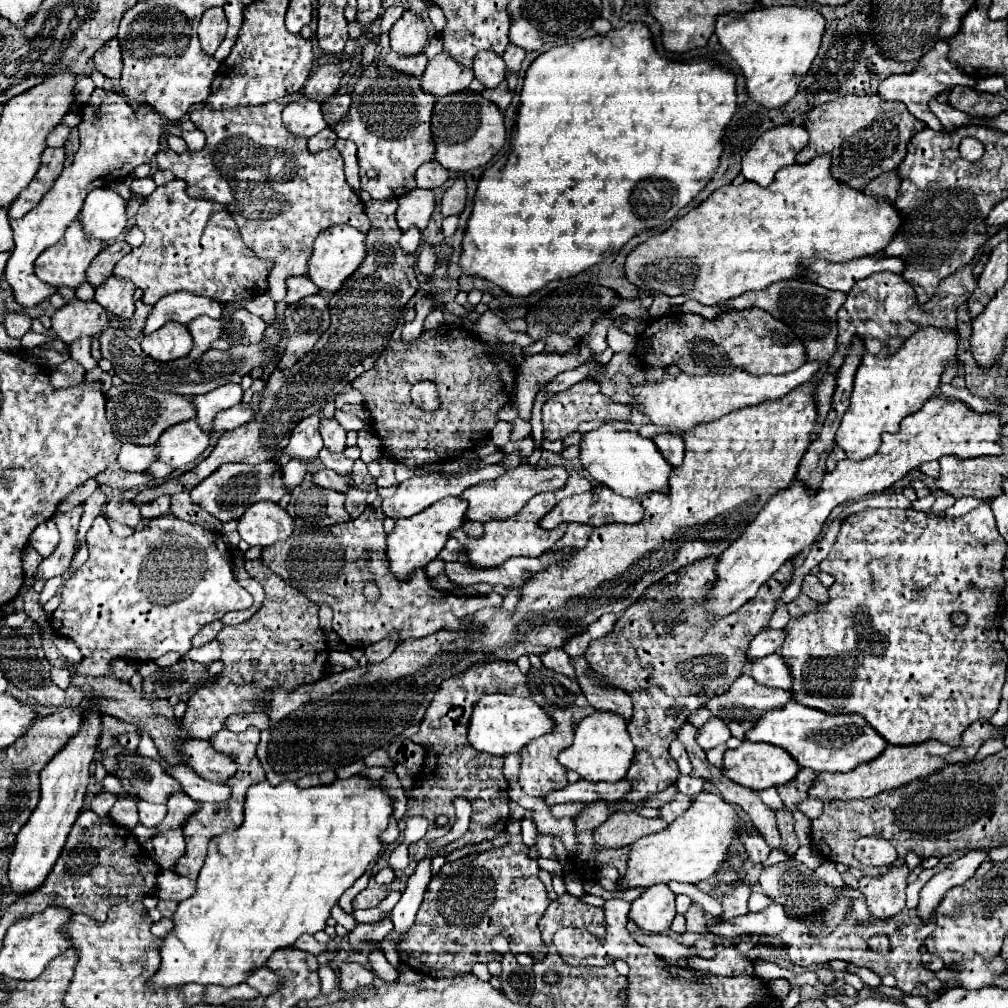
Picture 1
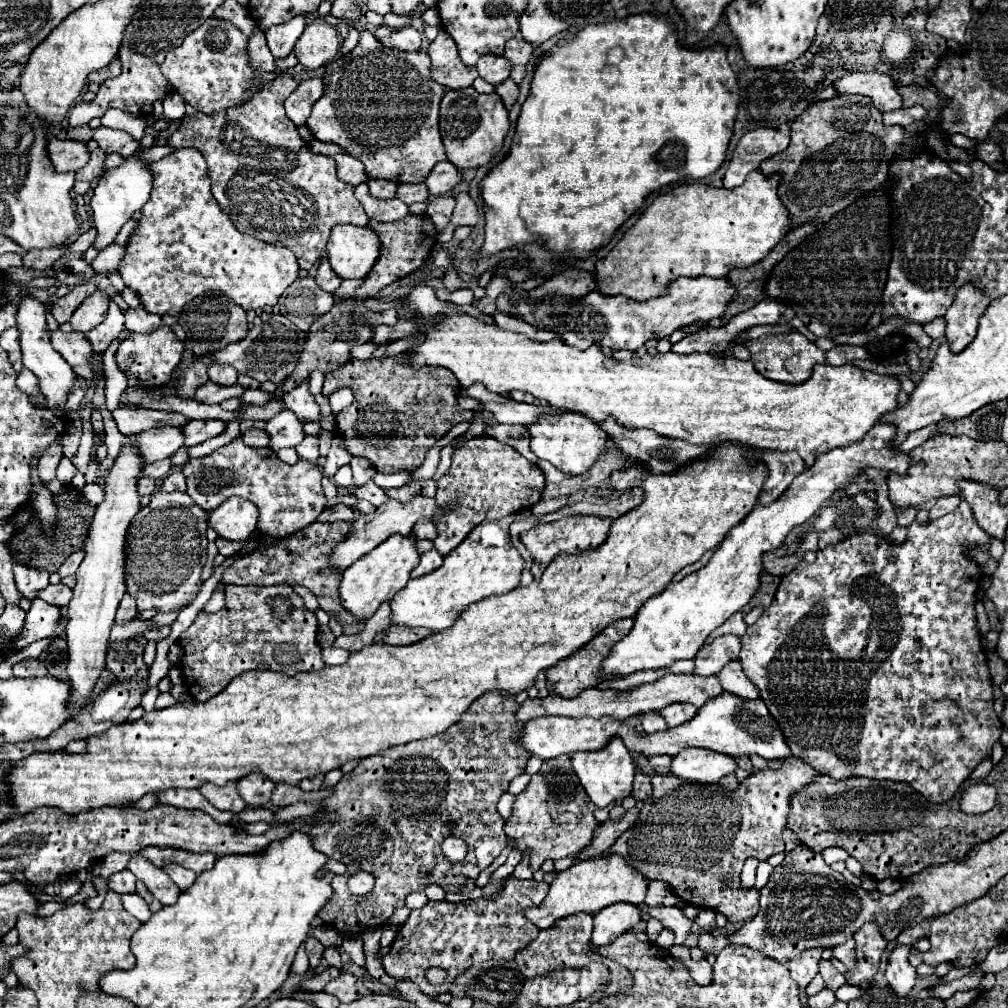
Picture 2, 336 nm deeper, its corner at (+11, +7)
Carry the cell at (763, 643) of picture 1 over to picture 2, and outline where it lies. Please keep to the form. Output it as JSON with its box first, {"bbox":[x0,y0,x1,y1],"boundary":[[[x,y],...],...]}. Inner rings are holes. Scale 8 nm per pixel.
{"bbox":[692,635,742,677],"boundary":[[[720,635],[720,637],[712,639],[708,645],[704,645],[698,651],[696,665],[694,665],[692,673],[702,675],[702,677],[718,675],[726,663],[738,659],[740,649],[742,649],[740,647],[740,637],[736,637],[736,635]]]}

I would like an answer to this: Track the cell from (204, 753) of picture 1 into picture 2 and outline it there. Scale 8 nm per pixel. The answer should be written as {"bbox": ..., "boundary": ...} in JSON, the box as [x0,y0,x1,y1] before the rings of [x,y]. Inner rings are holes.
{"bbox":[238,773,274,807],"boundary":[[[250,773],[238,781],[238,793],[250,807],[264,807],[274,791],[274,783],[262,773]]]}

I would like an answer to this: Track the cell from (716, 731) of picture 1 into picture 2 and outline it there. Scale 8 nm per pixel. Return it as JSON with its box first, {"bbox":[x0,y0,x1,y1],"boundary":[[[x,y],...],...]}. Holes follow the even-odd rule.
{"bbox":[660,703,696,727],"boundary":[[[672,703],[668,707],[664,707],[660,711],[660,715],[664,717],[664,721],[670,725],[670,727],[678,727],[686,721],[690,721],[694,715],[696,715],[696,707],[694,705],[688,705],[688,703]]]}

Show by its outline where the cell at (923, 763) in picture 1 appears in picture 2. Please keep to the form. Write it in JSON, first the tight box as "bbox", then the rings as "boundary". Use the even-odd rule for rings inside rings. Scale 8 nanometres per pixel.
{"bbox":[608,757,820,923],"boundary":[[[786,757],[780,769],[756,769],[750,777],[746,777],[744,781],[740,781],[740,785],[736,787],[736,791],[738,791],[738,799],[736,799],[736,795],[734,795],[734,799],[732,799],[730,803],[726,801],[726,803],[724,803],[726,807],[722,807],[722,785],[718,785],[718,783],[714,783],[714,785],[704,785],[704,783],[696,783],[696,781],[680,781],[680,777],[672,777],[672,775],[670,775],[670,777],[654,775],[654,777],[652,777],[652,793],[650,793],[650,797],[644,801],[644,807],[638,811],[638,819],[636,819],[634,827],[628,829],[628,831],[624,831],[624,833],[616,839],[616,843],[610,847],[608,855],[616,855],[616,853],[622,855],[622,857],[628,861],[628,865],[634,867],[634,869],[636,869],[640,875],[644,875],[648,881],[658,879],[658,881],[668,883],[668,885],[672,887],[674,895],[678,895],[678,897],[682,899],[682,903],[686,903],[686,905],[694,905],[694,907],[702,907],[702,909],[718,911],[718,913],[722,913],[730,923],[748,921],[748,919],[752,919],[752,917],[758,913],[760,894],[759,890],[755,887],[750,889],[742,887],[742,883],[740,883],[740,871],[742,871],[742,865],[744,865],[744,861],[746,861],[748,857],[754,857],[754,859],[758,859],[758,861],[766,861],[768,857],[772,857],[772,855],[784,851],[782,831],[786,829],[788,797],[792,797],[792,793],[796,793],[796,789],[802,789],[804,785],[808,785],[808,783],[810,783],[812,779],[816,779],[816,777],[820,777],[820,773],[814,771],[810,765],[806,765],[804,761],[798,761],[796,757]]]}

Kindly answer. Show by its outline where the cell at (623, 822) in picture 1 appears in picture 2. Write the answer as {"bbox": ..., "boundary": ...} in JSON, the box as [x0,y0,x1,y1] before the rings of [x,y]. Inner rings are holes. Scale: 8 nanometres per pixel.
{"bbox":[504,755,598,871],"boundary":[[[560,755],[556,759],[544,761],[542,771],[532,775],[530,785],[516,797],[514,815],[504,825],[504,831],[520,853],[530,851],[530,869],[538,871],[546,859],[556,861],[576,855],[590,843],[594,827],[598,825],[592,813],[594,805],[584,793],[576,773],[572,773],[570,757]]]}

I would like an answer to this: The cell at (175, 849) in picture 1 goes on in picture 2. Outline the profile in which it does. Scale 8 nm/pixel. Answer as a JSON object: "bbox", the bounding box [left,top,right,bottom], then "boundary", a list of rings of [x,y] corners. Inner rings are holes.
{"bbox":[164,865,196,891],"boundary":[[[168,865],[168,867],[164,867],[164,871],[180,887],[180,891],[190,889],[192,883],[196,881],[196,873],[192,873],[190,869],[184,869],[182,865]]]}

